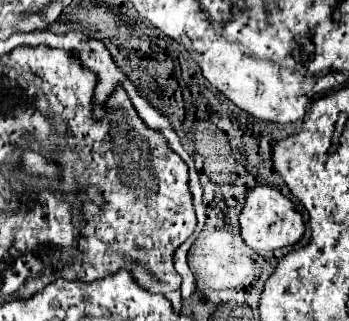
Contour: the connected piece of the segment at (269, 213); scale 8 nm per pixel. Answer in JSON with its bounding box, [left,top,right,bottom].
[240,186,304,250]

